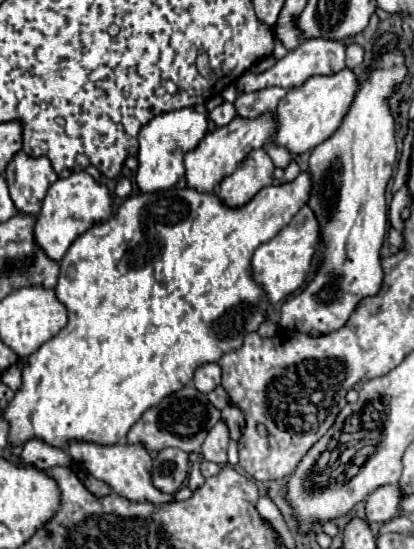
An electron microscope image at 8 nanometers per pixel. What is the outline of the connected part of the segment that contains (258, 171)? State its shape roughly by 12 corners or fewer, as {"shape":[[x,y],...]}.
{"shape":[[252,151],[216,189],[230,209],[274,183],[274,163]]}

